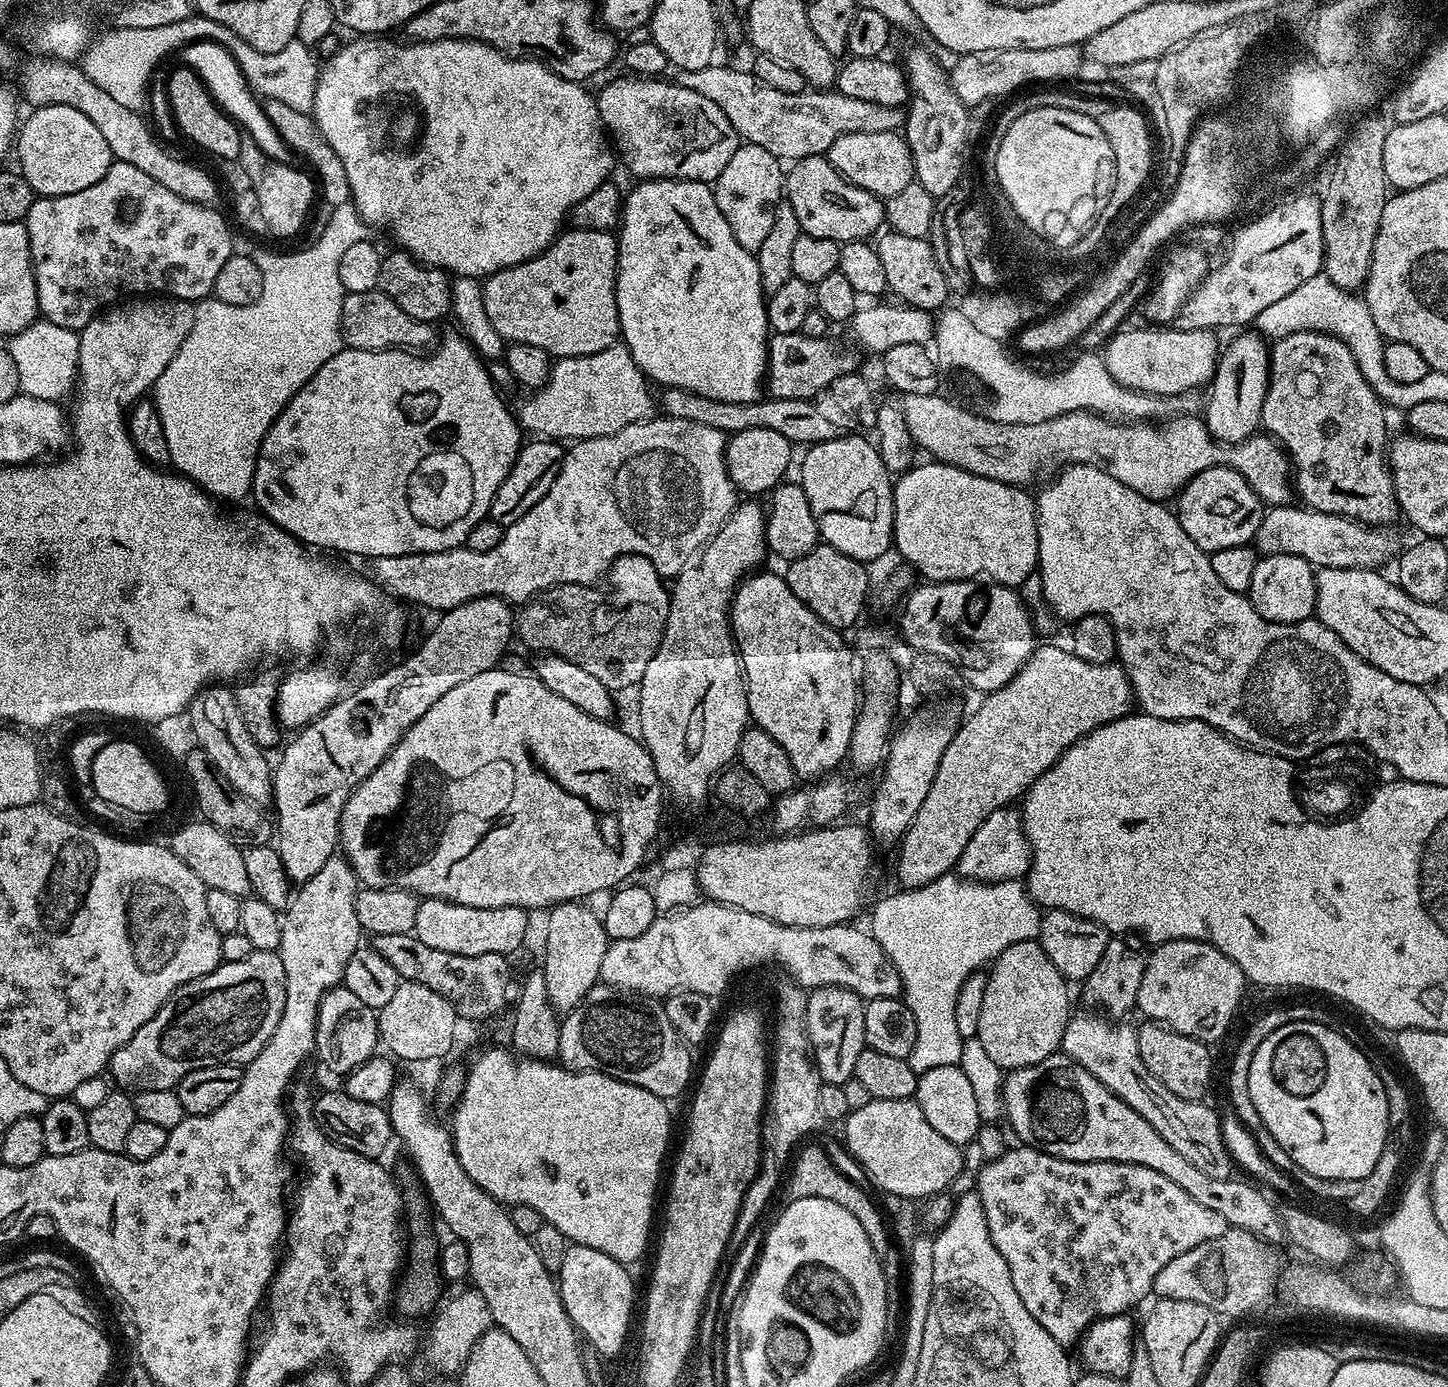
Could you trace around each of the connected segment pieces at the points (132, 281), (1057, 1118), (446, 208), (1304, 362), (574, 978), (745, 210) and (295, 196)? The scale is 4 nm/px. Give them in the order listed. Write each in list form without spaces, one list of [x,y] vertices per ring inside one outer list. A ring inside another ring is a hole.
[[[121,160],[109,166],[94,186],[78,190],[78,194],[33,199],[22,222],[30,238],[39,315],[54,322],[54,326],[79,330],[96,319],[101,310],[124,298],[119,296],[127,292],[163,294],[189,302],[211,297],[218,270],[222,270],[234,254],[232,232],[223,214],[216,210],[207,204],[195,204],[186,198],[178,198],[178,194],[166,190],[166,186],[154,182],[150,174]]]
[[[1063,1051],[1054,1053],[1050,1058],[1042,1058],[1042,1062],[1034,1066],[1013,1068],[1003,1077],[1003,1115],[1006,1120],[1008,1118],[1009,1126],[1016,1131],[1016,1136],[1020,1139],[1017,1141],[1021,1145],[1037,1148],[1051,1156],[1061,1156],[1063,1160],[1070,1162],[1120,1161],[1158,1170],[1158,1174],[1163,1174],[1177,1183],[1196,1202],[1226,1218],[1231,1227],[1244,1228],[1271,1244],[1278,1244],[1278,1241],[1285,1239],[1286,1233],[1279,1209],[1260,1192],[1262,1190],[1257,1185],[1236,1180],[1237,1177],[1234,1176],[1218,1179],[1203,1174],[1202,1170],[1198,1170],[1192,1162],[1183,1158],[1174,1146],[1170,1146],[1150,1122],[1122,1102],[1109,1088],[1102,1086],[1102,1082],[1098,1082],[1098,1078],[1094,1078],[1090,1070],[1078,1066],[1070,1057],[1064,1055]]]
[[[352,38],[352,41],[345,48],[338,49],[325,64],[323,62],[322,67],[319,69],[316,93],[314,94],[313,106],[310,111],[316,121],[316,125],[322,130],[326,142],[330,142],[330,146],[334,146],[334,154],[338,154],[342,167],[346,169],[346,179],[350,182],[350,194],[352,195],[350,203],[356,207],[356,213],[373,229],[385,228],[400,243],[397,245],[407,252],[408,255],[416,257],[421,264],[431,264],[434,268],[442,268],[453,277],[474,276],[487,278],[493,276],[498,270],[521,264],[530,258],[534,258],[539,252],[543,252],[560,235],[566,221],[569,219],[572,207],[582,198],[587,198],[593,190],[598,190],[598,186],[605,184],[611,177],[608,175],[612,172],[612,156],[614,160],[614,152],[610,147],[610,140],[606,135],[605,126],[600,121],[595,95],[591,91],[588,93],[584,89],[587,87],[583,83],[567,80],[558,74],[554,74],[547,64],[535,58],[509,56],[507,52],[499,52],[497,48],[491,48],[489,44],[483,44],[481,40],[418,40],[415,42],[403,42],[404,44],[395,44],[394,41],[388,39],[392,38]]]
[[[1295,332],[1281,336],[1271,345],[1268,357],[1268,389],[1262,402],[1263,431],[1280,441],[1290,457],[1294,492],[1307,507],[1345,516],[1369,526],[1392,526],[1402,513],[1396,501],[1392,470],[1388,466],[1390,435],[1384,421],[1385,405],[1366,382],[1346,342],[1325,332]]]
[[[580,902],[558,904],[547,913],[548,933],[544,936],[544,965],[546,990],[557,1013],[567,1014],[584,1003],[588,991],[600,980],[602,958],[609,946],[604,921]]]
[[[741,143],[734,150],[730,162],[726,162],[722,174],[714,181],[714,191],[718,210],[722,210],[722,218],[730,225],[734,238],[738,238],[738,246],[753,254],[762,246],[768,231],[774,226],[776,207],[781,204],[785,195],[785,169],[781,161],[776,159],[770,150],[762,150],[762,146]]]
[[[246,134],[240,137],[239,162],[253,183],[253,190],[261,206],[261,216],[276,232],[276,240],[292,237],[303,226],[304,219],[312,208],[312,199],[317,199],[318,188],[313,177],[303,167],[296,168],[295,163],[283,164],[274,162],[274,158],[266,158],[266,154],[262,154],[262,149],[255,144],[254,138]]]

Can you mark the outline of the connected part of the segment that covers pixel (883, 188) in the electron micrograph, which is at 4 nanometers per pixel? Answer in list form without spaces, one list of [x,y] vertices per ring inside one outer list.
[[[899,131],[894,132],[851,132],[842,134],[830,146],[827,152],[828,161],[852,184],[857,184],[859,188],[870,190],[875,196],[887,198],[892,195],[895,189],[904,186],[904,180],[888,180],[888,176],[914,176],[912,170],[912,151],[908,149],[907,139],[902,138]]]

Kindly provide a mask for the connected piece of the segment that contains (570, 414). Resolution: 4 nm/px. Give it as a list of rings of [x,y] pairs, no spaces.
[[[623,343],[611,344],[606,350],[598,354],[585,356],[565,356],[557,359],[551,365],[548,382],[543,388],[533,391],[532,396],[518,411],[521,429],[528,434],[539,434],[541,437],[557,442],[575,442],[589,440],[599,436],[613,436],[639,420],[651,417],[652,392],[648,389],[650,380],[643,369],[638,366],[630,354],[630,350]]]

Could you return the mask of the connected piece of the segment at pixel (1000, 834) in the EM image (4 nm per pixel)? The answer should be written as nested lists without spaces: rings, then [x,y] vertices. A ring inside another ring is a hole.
[[[1015,807],[996,808],[978,830],[974,830],[974,838],[966,842],[966,850],[962,850],[962,858],[958,865],[961,877],[983,882],[997,884],[1003,880],[1020,880],[1028,873],[1032,865],[1032,847],[1024,833],[1024,822]]]

